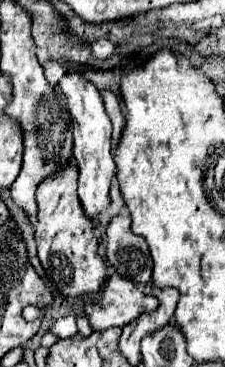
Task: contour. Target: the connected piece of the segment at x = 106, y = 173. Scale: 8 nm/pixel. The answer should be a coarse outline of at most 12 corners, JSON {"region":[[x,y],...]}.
{"region":[[81,73],[57,85],[73,121],[79,199],[93,219],[115,175],[111,121]]}

